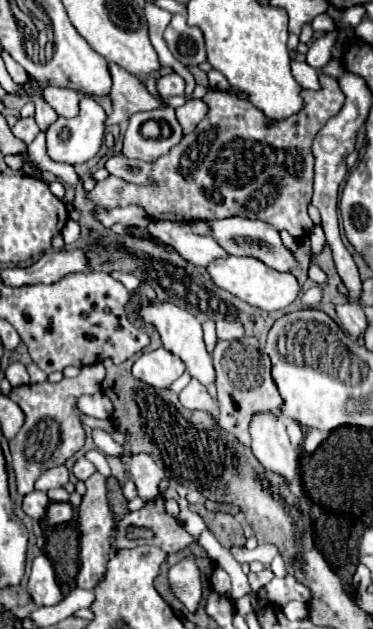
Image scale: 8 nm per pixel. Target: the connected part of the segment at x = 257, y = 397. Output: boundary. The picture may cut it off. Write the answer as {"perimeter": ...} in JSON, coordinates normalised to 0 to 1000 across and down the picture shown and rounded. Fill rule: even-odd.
{"perimeter":[[[643,537],[622,544],[584,544],[574,556],[574,588],[579,588],[579,636],[590,645],[584,677],[633,693],[643,706],[670,709],[665,674],[681,652],[729,652],[751,655],[751,626],[724,601],[724,572],[692,553],[686,537]]]}

